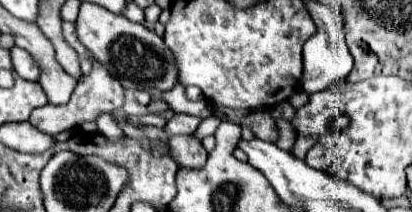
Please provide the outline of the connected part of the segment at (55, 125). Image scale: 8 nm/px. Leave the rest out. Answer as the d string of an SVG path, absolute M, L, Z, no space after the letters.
M92 58L92 72L88 76L82 76L70 102L64 104L64 106L52 106L52 104L46 104L42 108L36 108L30 116L30 124L36 126L40 132L44 134L58 134L58 132L64 132L64 130L70 130L70 128L76 128L80 126L82 122L90 122L90 120L96 120L96 116L100 112L112 112L116 108L122 108L122 98L124 94L124 88L122 84L96 60Z

